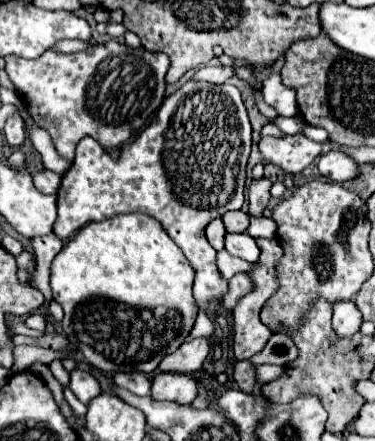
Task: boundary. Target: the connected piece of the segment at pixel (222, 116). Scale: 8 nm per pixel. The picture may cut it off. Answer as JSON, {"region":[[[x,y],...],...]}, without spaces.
{"region":[[[186,82],[162,102],[150,126],[138,138],[124,144],[118,160],[112,160],[96,140],[88,136],[80,140],[76,158],[58,188],[54,234],[68,240],[90,222],[130,212],[156,218],[194,268],[196,306],[214,318],[222,304],[218,300],[228,292],[228,280],[216,266],[216,250],[210,248],[204,228],[210,220],[220,218],[228,210],[240,210],[244,204],[250,132],[246,108],[236,86]]]}

